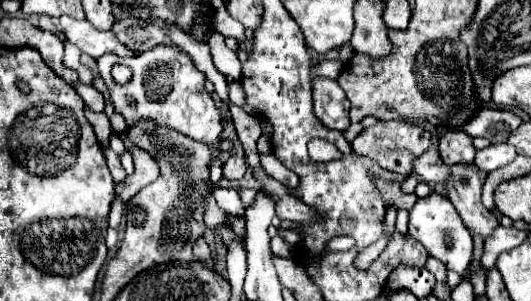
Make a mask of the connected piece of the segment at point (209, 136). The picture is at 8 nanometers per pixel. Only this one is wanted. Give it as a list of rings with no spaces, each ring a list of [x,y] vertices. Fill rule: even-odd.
[[[161,43],[137,57],[117,57],[117,55],[103,55],[97,59],[101,77],[105,85],[111,91],[111,101],[115,105],[115,111],[121,113],[127,121],[127,125],[137,123],[137,119],[153,119],[159,127],[171,127],[179,133],[203,141],[207,145],[217,145],[221,141],[221,113],[215,107],[211,95],[205,89],[205,73],[201,73],[191,57],[183,53],[173,43]],[[115,63],[129,65],[133,69],[133,79],[127,85],[117,85],[111,79],[111,67]],[[129,97],[133,99],[133,105],[129,107]]]

